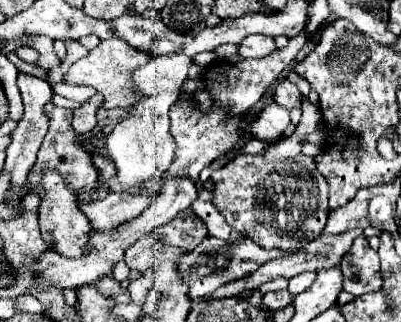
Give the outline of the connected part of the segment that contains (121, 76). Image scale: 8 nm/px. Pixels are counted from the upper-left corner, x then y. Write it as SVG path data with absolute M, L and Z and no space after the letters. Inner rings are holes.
M102 39L98 47L90 49L90 53L82 59L78 59L70 71L64 75L64 83L76 83L76 85L90 85L98 93L102 93L104 109L116 109L116 107L128 107L132 103L132 95L128 95L128 71L132 67L140 67L148 63L150 55L144 55L144 51L136 51L134 47L128 47L122 39Z

